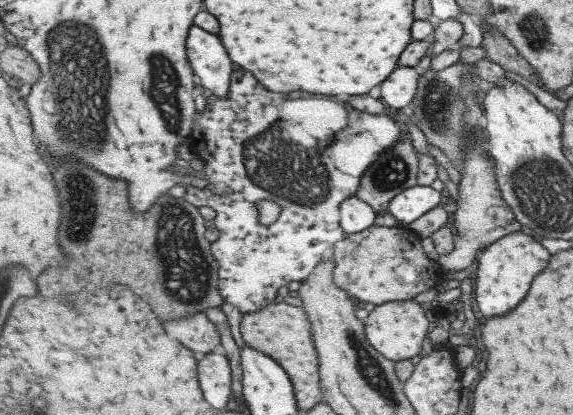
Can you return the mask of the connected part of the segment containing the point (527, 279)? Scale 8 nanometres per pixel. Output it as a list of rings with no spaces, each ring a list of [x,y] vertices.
[[[522,231],[513,232],[491,244],[480,254],[478,269],[473,276],[475,300],[483,317],[502,316],[516,308],[532,288],[534,278],[542,272],[548,260],[548,252],[542,248],[539,238]]]

